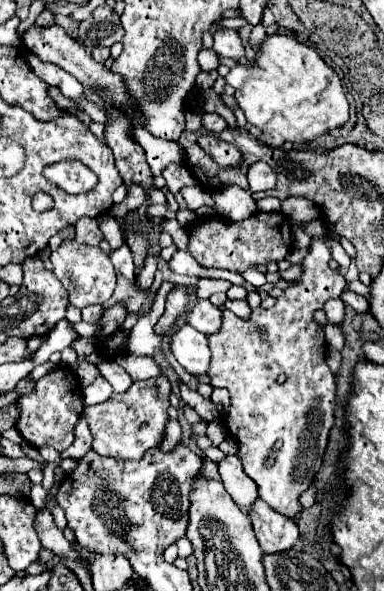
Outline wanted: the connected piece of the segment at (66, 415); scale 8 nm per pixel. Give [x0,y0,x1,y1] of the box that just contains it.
[17,365,83,453]

